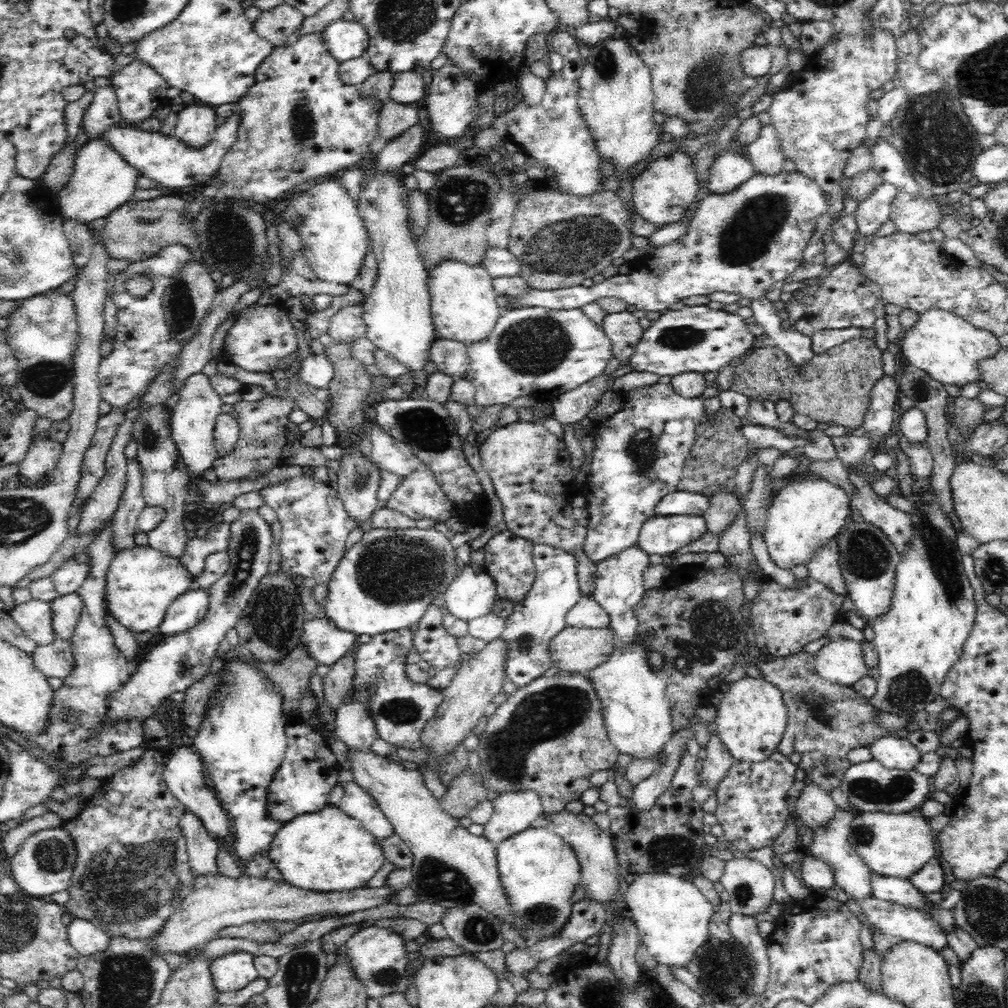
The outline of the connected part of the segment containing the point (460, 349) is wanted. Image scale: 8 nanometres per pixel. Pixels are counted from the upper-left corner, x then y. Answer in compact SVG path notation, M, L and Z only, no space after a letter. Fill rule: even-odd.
M438 338L432 343L429 357L436 364L438 372L458 378L467 375L469 356L465 343Z

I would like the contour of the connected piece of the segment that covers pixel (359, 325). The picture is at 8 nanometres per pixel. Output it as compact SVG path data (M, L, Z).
M360 305L341 308L329 320L327 334L333 342L352 344L354 340L362 338L366 333L367 326Z

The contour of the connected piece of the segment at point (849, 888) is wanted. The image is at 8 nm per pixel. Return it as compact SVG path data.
M836 808L834 818L824 826L814 830L813 842L807 848L807 853L823 860L832 871L836 886L845 892L847 899L854 899L856 902L864 898L872 897L872 869L864 864L860 855L852 848L848 842L849 829L851 822L854 820L850 811Z

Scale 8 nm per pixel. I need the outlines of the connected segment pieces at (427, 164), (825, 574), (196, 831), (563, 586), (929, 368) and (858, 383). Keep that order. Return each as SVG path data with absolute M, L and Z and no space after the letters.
M452 143L431 147L412 162L416 169L436 174L443 169L448 169L465 162L463 153L457 150L458 148Z
M834 536L814 554L814 558L806 566L809 576L814 580L826 586L834 594L847 596L848 589L846 589L846 579L840 569L839 552L838 541Z
M187 808L178 823L186 837L189 865L193 876L220 876L220 869L216 865L220 840L212 836L203 822Z
M536 544L533 546L533 563L536 565L536 580L526 598L515 604L512 614L505 618L505 630L501 635L509 645L505 667L507 679L518 687L533 682L551 668L553 662L549 649L552 639L567 628L566 615L582 596L575 556L562 548Z
M932 308L918 315L917 323L906 330L902 338L901 352L905 360L942 384L954 384L962 389L966 384L980 382L978 362L992 358L1000 350L998 337L947 310Z
M853 338L838 346L833 346L822 354L815 354L804 363L804 366L798 367L781 348L758 347L734 369L731 389L745 394L752 400L763 398L774 403L778 400L788 400L795 413L803 414L816 422L834 422L835 425L841 424L850 430L856 430L862 427L863 418L870 404L870 392L875 382L884 376L882 353L883 350L878 348L874 339Z

